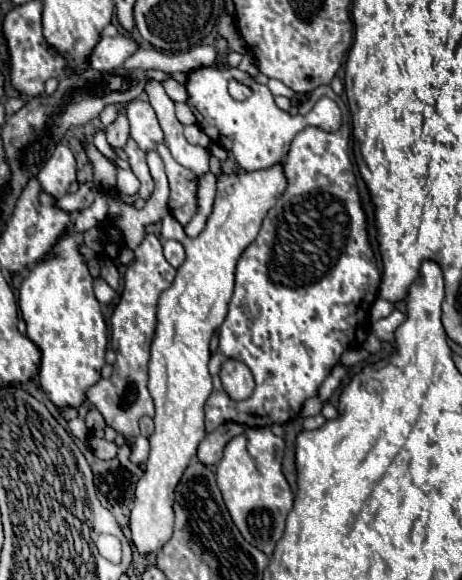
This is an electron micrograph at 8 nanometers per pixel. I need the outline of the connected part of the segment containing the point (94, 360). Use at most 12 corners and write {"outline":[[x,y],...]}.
{"outline":[[65,232],[19,288],[39,386],[79,406],[101,378],[107,323]]}

